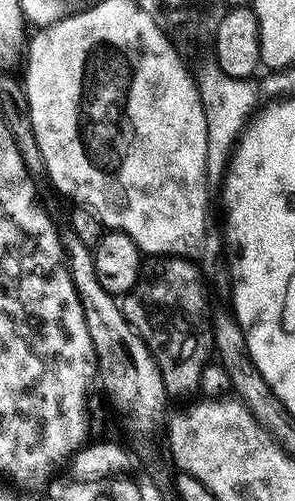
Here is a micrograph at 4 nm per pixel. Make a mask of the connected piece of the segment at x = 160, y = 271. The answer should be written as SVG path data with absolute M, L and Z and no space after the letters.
M153 255L143 264L140 280L122 299L122 308L126 321L136 331L138 337L148 346L149 353L152 354L157 369L161 371L162 381L164 382L167 394L172 397L174 395L188 395L192 390L195 392L199 388L202 369L208 366L210 356L214 351L212 346L212 316L210 314L210 306L208 307L208 299L204 296L204 283L200 280L200 270L201 268L190 259L179 259L177 255Z

